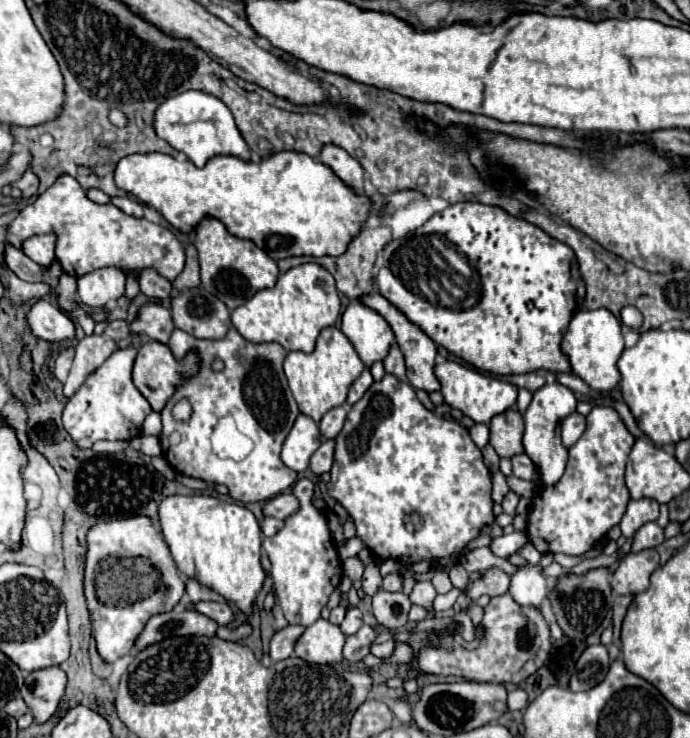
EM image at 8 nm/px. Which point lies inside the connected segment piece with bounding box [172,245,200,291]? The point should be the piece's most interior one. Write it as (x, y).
(190, 277)

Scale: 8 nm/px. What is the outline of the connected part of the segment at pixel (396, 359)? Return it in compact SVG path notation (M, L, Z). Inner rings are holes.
M392 345L388 357L384 359L384 369L386 373L398 377L400 381L406 381L406 365L404 365L404 357L400 353L400 349L396 345Z

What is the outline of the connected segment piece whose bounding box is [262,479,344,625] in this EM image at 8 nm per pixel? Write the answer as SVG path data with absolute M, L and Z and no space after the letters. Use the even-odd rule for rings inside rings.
M308 479L296 481L296 485L292 487L292 495L300 503L298 511L284 521L282 531L278 531L274 537L264 539L262 547L266 549L272 561L270 573L274 579L274 591L286 621L312 625L320 617L320 611L322 607L326 607L334 589L338 587L344 569L342 561L338 559L334 541L330 539L326 515L312 505L312 495L314 495L312 481Z

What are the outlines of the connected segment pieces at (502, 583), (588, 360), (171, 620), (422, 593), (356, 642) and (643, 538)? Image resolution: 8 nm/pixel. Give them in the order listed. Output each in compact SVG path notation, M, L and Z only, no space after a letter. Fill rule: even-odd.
M488 569L486 575L472 585L472 589L468 591L468 595L472 597L472 601L478 599L478 595L488 595L488 597L500 597L504 593L508 593L510 587L510 577L500 571L500 569Z
M606 309L578 311L572 317L570 327L566 329L564 339L562 339L562 353L568 357L572 373L578 375L596 393L608 393L618 385L620 371L618 371L616 363L618 363L622 351L624 351L624 339L620 333L620 323Z
M184 609L184 611L168 611L154 615L144 631L136 639L136 649L142 651L154 643L160 643L166 637L188 637L188 635L208 635L212 637L216 631L216 623L210 621L206 615L194 611L194 609Z
M418 581L416 583L416 587L412 589L412 593L410 593L410 601L412 603L416 603L416 605L422 605L426 611L434 611L434 607L432 607L432 603L434 603L434 599L436 599L436 591L434 591L434 585L432 583L428 583L428 581Z
M362 625L362 629L350 637L346 637L346 645L344 645L344 659L348 663L358 663L362 661L366 655L370 655L370 645L374 643L376 633L370 625Z
M654 521L646 523L632 537L632 553L640 553L642 549L658 547L662 541L664 541L664 535L662 535L662 529L658 527L658 523L654 523Z

